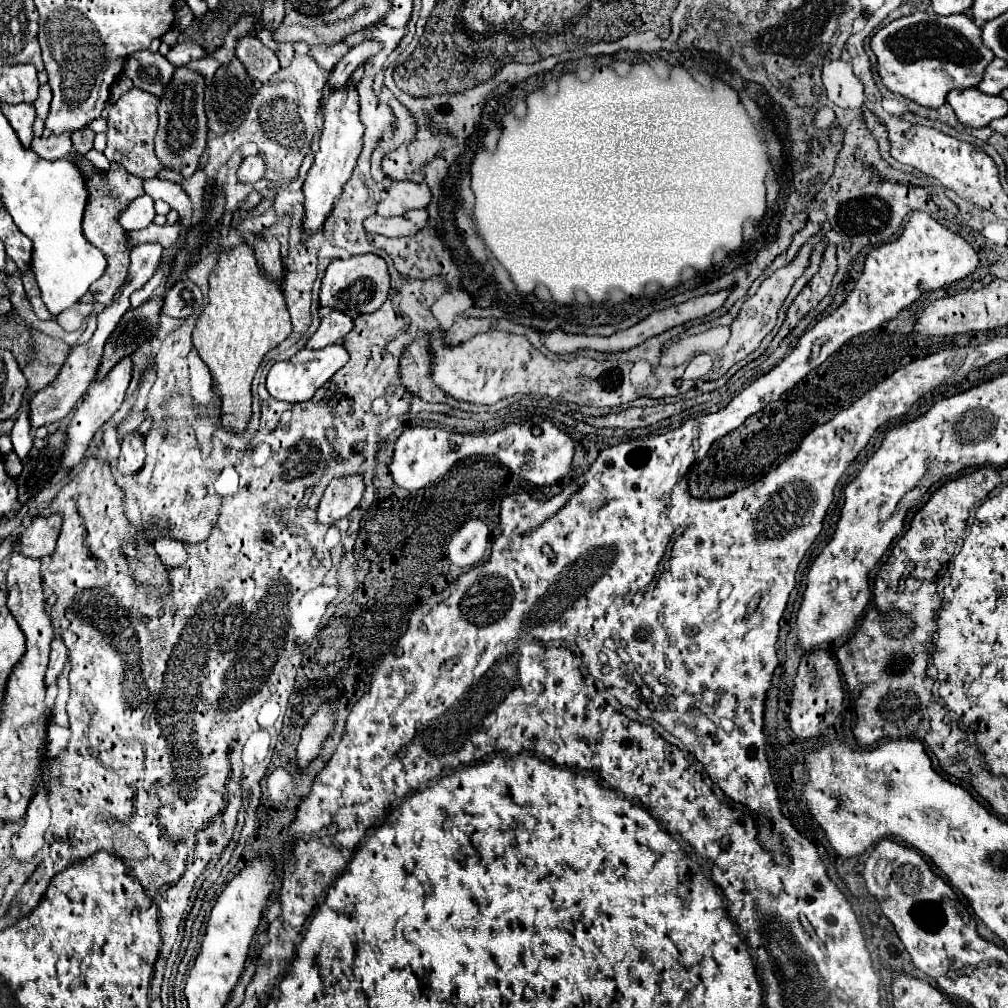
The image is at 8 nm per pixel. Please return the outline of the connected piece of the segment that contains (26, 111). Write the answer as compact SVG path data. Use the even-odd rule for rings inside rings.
M1 104L1 110L5 118L9 120L11 128L15 130L17 138L25 148L31 148L33 142L33 120L35 120L35 108L33 104Z

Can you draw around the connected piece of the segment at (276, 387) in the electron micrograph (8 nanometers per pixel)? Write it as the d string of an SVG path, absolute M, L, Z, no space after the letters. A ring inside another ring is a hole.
M331 344L321 350L303 348L291 360L273 364L273 368L267 374L267 390L275 400L283 400L283 402L291 402L291 404L305 402L305 400L313 398L313 394L347 362L349 362L349 352L345 350L343 344Z

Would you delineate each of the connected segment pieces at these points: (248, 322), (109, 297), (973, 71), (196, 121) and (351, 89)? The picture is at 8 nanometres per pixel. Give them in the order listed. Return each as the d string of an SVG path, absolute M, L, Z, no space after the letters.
M247 244L219 256L209 276L209 304L193 330L193 348L207 364L221 396L221 426L245 434L251 420L251 380L263 356L291 334L291 318L279 286L267 282Z
M79 154L69 156L69 158L85 176L85 186L89 192L85 214L83 214L83 234L91 244L95 244L99 250L103 250L103 254L107 256L107 262L109 262L107 272L95 284L91 284L91 292L97 302L101 302L103 306L109 306L113 302L115 294L121 290L123 282L127 282L127 272L129 272L129 264L131 264L131 260L129 260L131 252L127 246L127 232L119 224L119 216L121 216L121 212L125 212L125 208L135 198L145 194L143 180L135 178L133 174L127 174L127 170L123 170L123 166L119 166L117 162L111 164L111 168L107 172L99 172L89 160L85 160Z
M933 10L893 20L873 36L871 50L877 56L877 70L883 84L891 92L927 108L943 106L953 88L977 86L983 70L995 58L981 42L981 28L967 14L939 16Z
M177 68L173 80L167 86L165 96L159 104L159 130L155 136L155 152L163 166L179 170L185 178L193 176L197 170L199 158L207 146L207 116L203 106L203 90L205 80L201 72L191 68Z
M345 84L343 88L335 88L323 100L323 132L319 140L319 152L315 154L315 162L305 178L305 234L319 230L333 210L335 200L341 196L345 182L351 178L355 162L363 148L363 122L359 118L359 94L355 84Z

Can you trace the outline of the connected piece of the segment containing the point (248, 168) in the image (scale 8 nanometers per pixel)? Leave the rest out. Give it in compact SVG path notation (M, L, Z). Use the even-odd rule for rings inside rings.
M255 154L255 156L247 156L237 172L239 182L257 182L263 178L265 174L265 162L263 162L263 154Z

